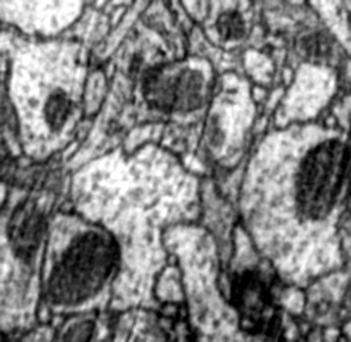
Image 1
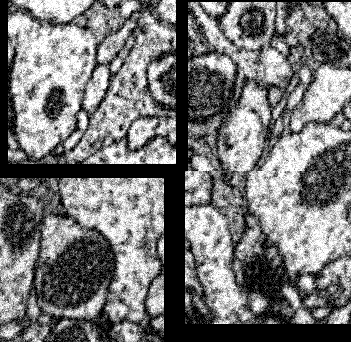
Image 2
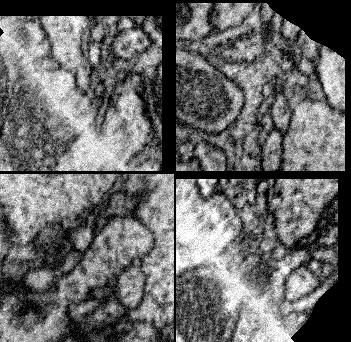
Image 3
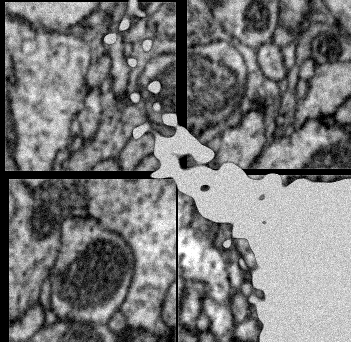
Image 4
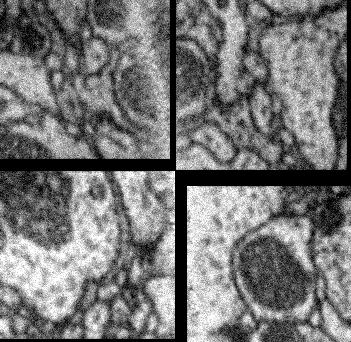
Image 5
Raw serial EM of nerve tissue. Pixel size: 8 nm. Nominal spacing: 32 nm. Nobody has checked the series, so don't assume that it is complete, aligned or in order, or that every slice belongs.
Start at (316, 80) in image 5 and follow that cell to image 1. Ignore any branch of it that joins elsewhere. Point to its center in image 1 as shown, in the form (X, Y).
(47, 74)

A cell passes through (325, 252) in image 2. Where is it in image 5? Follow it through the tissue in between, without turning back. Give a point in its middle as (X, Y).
(60, 226)

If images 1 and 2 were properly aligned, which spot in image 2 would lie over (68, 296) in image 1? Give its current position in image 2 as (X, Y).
(60, 297)

